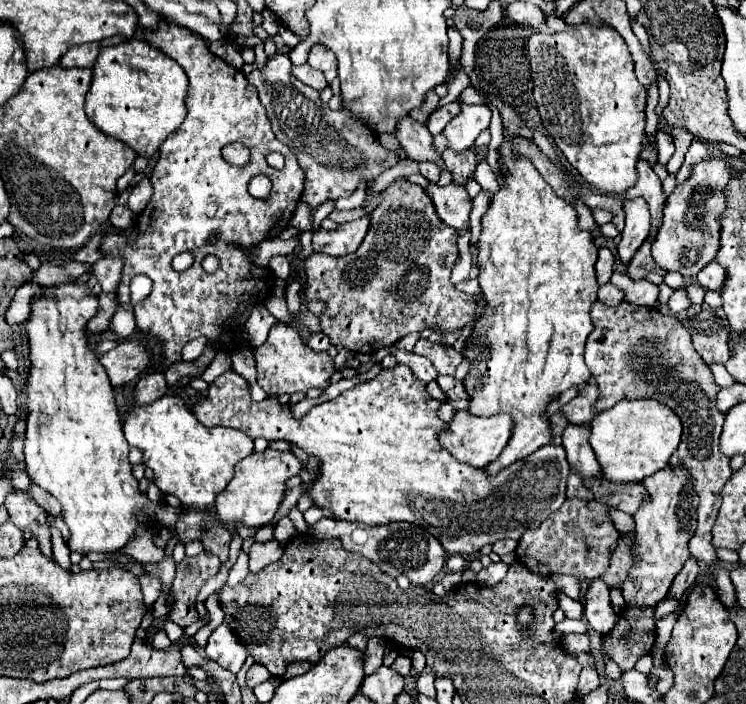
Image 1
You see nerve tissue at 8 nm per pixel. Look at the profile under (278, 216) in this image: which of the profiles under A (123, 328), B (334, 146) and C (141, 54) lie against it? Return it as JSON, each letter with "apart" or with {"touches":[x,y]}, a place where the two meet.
{"A":{"touches":[134,319]},"B":{"touches":[276,137]},"C":{"touches":[186,91]}}

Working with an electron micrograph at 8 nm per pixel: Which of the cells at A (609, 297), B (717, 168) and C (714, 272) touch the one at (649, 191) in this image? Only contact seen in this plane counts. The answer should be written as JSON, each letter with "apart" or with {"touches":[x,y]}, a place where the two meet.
{"A":"apart","B":{"touches":[662,215]},"C":"apart"}

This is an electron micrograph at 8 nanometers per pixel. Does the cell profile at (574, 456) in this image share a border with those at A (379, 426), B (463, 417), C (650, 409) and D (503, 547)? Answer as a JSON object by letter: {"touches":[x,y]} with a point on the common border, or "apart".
{"A":{"touches":[566,457]},"B":"apart","C":{"touches":[593,450]},"D":"apart"}

